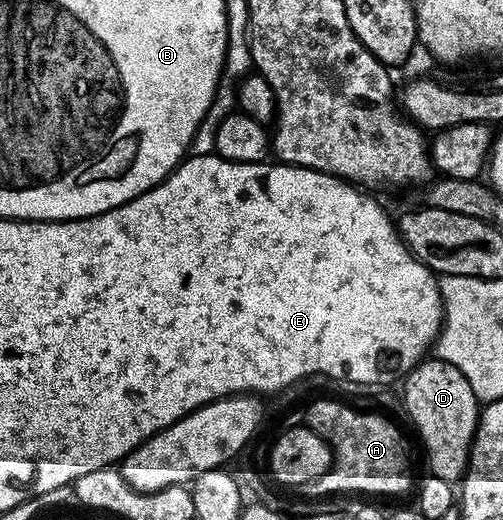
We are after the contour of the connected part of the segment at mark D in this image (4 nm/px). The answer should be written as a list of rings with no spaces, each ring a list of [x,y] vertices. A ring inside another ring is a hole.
[[[433,356],[418,362],[417,368],[409,371],[403,385],[405,410],[421,433],[421,442],[429,457],[428,469],[443,480],[456,483],[466,473],[479,417],[479,403],[475,392],[471,392],[471,384],[467,384],[467,376],[463,376],[457,366]]]

